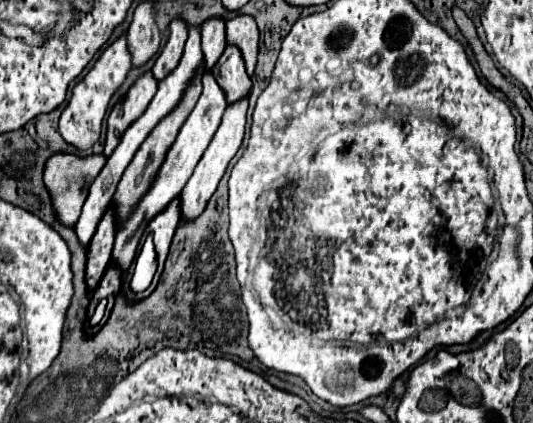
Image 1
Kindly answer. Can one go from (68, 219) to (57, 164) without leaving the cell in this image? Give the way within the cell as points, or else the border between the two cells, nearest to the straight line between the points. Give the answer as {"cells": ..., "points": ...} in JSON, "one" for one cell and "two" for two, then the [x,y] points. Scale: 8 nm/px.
{"cells":"one","points":[[61,191]]}

